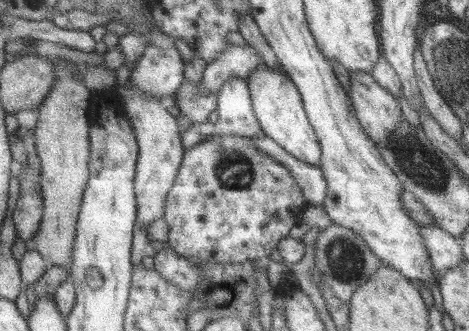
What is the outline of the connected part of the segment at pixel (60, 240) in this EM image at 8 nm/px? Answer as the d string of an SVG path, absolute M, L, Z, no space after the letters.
M57 61L58 84L40 111L36 128L36 148L43 166L42 192L46 202L46 216L36 238L27 242L42 257L54 265L72 270L75 264L75 244L78 239L79 222L82 221L86 191L91 181L91 122L89 110L93 92L85 83L71 82L71 72L63 70L65 62Z

